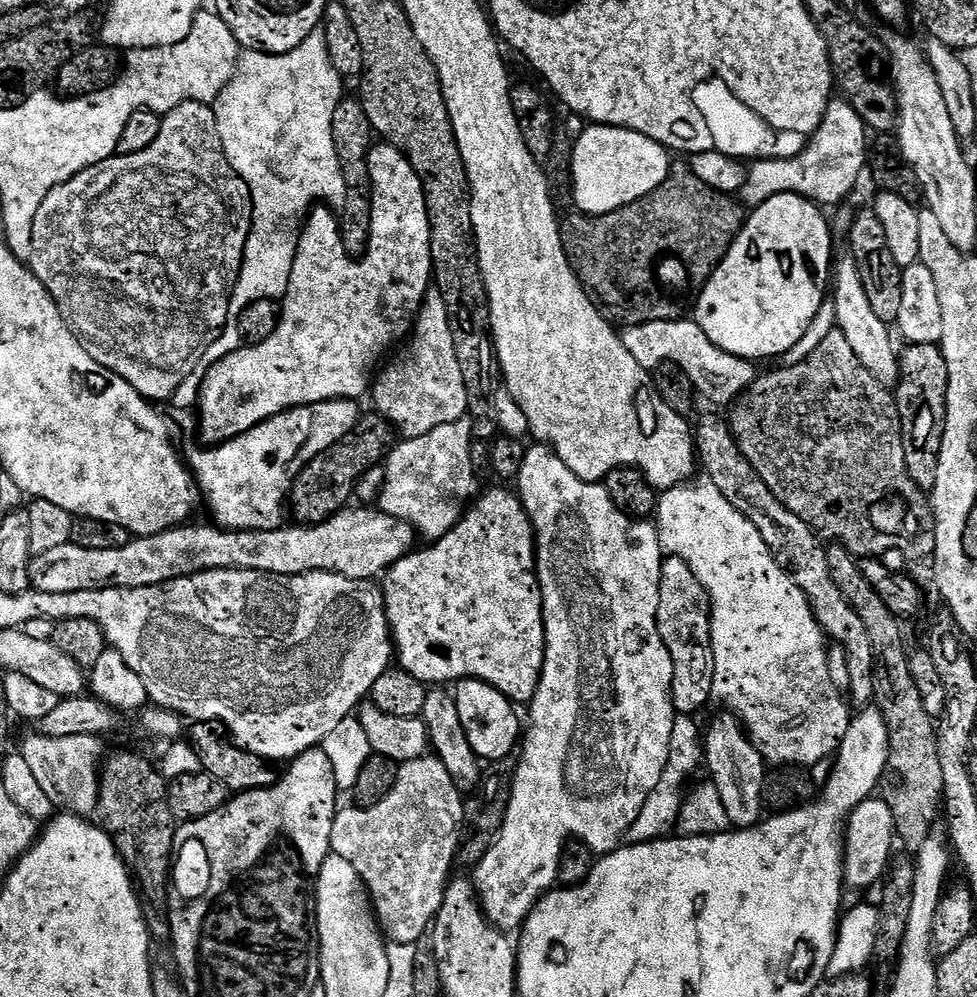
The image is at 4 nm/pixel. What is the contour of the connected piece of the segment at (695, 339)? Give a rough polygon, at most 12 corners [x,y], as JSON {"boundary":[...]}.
{"boundary":[[692,318],[629,325],[638,364],[676,363],[695,393],[731,405],[758,375]]}

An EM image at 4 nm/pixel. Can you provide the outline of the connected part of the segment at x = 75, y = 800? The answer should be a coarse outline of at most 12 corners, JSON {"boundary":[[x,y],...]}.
{"boundary":[[24,740],[22,753],[56,806],[91,817],[104,740]]}

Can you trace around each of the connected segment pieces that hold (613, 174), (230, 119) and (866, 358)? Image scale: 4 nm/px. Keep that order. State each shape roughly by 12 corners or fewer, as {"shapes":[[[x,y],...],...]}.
{"shapes":[[[592,124],[570,152],[585,216],[658,190],[669,149]],[[324,33],[245,51],[214,101],[252,195],[233,313],[288,290],[308,213],[343,205]],[[837,257],[837,329],[878,382],[893,389],[900,365],[891,327],[871,309],[860,267]]]}

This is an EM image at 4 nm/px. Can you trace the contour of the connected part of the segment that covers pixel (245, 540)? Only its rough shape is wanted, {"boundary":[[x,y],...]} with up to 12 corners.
{"boundary":[[375,507],[311,526],[208,523],[31,557],[46,594],[223,568],[375,581],[418,533]]}

